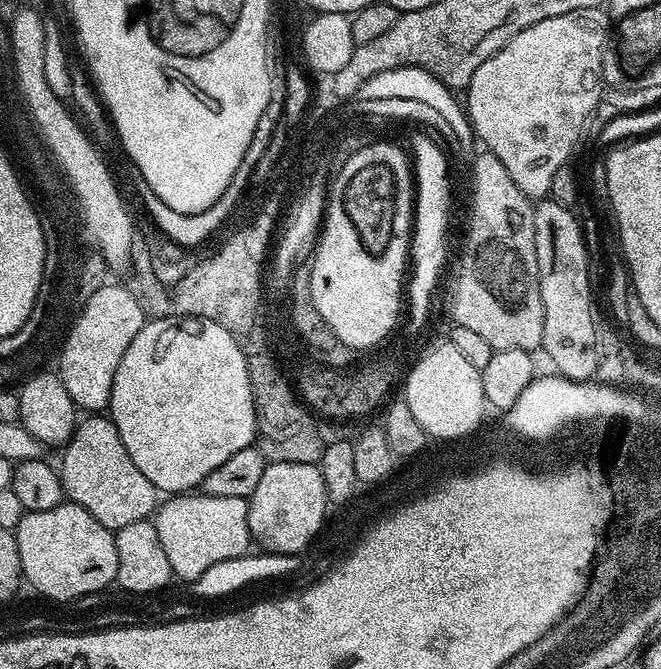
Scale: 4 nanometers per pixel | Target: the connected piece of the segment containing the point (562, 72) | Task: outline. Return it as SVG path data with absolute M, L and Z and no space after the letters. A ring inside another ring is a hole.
M583 8L570 14L558 14L554 18L546 18L542 22L514 34L514 38L510 38L510 42L506 42L506 46L502 46L502 50L498 50L490 58L486 58L486 62L482 62L482 66L478 66L478 70L474 70L474 78L468 83L466 111L475 139L479 143L481 140L484 143L483 147L492 152L494 158L498 158L498 162L502 162L502 166L506 166L506 174L510 174L510 178L514 178L514 186L518 186L518 190L522 190L522 194L533 202L539 202L551 193L554 174L558 174L558 170L562 170L571 161L568 159L571 158L572 151L575 150L576 143L579 142L580 135L583 134L584 127L588 124L588 119L592 120L597 111L602 97L600 83L604 80L604 43L607 40L609 43L610 16L604 8Z

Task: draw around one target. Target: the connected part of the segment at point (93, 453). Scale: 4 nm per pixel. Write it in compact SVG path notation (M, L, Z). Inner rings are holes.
M85 415L68 443L63 445L62 452L64 457L58 463L58 471L65 497L94 514L102 526L115 530L130 526L130 522L149 519L155 513L158 489L134 466L134 458L126 454L126 446L122 446L122 438L107 415Z

